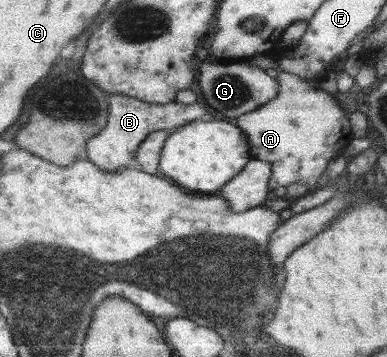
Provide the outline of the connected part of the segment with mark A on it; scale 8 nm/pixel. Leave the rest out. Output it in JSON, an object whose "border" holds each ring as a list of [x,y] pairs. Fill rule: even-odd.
{"border":[[[284,71],[277,72],[275,79],[276,96],[232,120],[247,140],[250,159],[269,164],[271,173],[266,185],[269,197],[277,187],[288,184],[315,186],[326,164],[340,156],[354,139],[348,114],[330,93],[315,87],[315,81],[308,82]]]}

